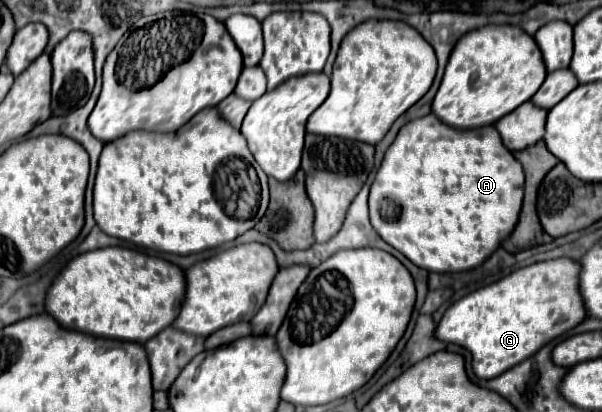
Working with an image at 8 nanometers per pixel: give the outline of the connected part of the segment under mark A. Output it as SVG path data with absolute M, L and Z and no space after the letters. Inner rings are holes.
M428 114L424 118L416 118L416 120L412 120L412 122L408 122L406 126L400 128L396 140L386 150L382 166L376 172L376 178L374 178L372 188L370 188L368 208L370 208L372 228L378 232L378 236L384 242L388 242L392 248L402 252L412 264L416 264L418 268L430 270L430 272L462 272L462 270L472 270L472 268L480 266L500 246L500 242L514 230L516 220L518 220L518 212L520 212L520 206L522 206L522 196L524 196L522 166L510 154L510 150L502 144L500 134L496 132L494 126L482 126L482 128L474 128L474 130L454 130L454 128L442 124L434 114Z

